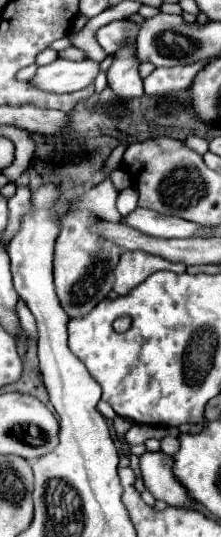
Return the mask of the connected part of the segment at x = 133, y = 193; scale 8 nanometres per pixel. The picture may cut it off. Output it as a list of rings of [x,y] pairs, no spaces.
[[[126,188],[119,192],[117,197],[117,208],[120,214],[125,217],[137,207],[139,193],[136,188]]]

